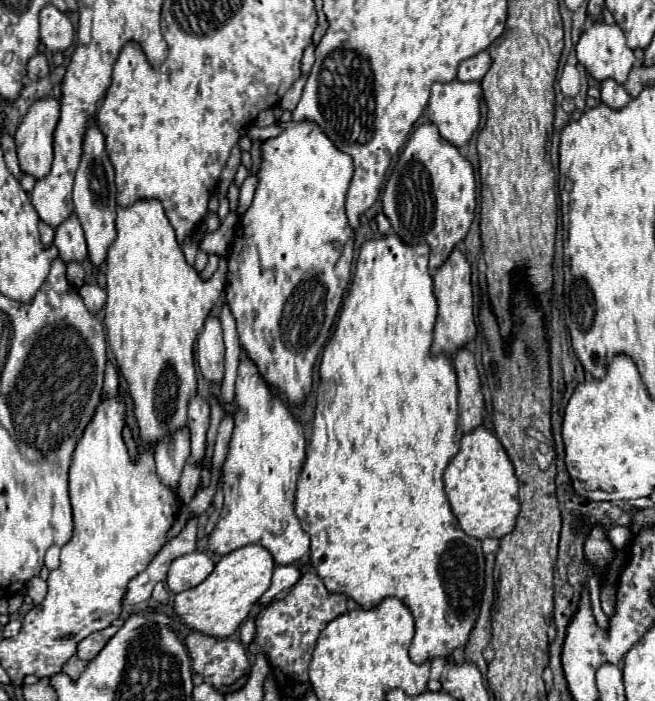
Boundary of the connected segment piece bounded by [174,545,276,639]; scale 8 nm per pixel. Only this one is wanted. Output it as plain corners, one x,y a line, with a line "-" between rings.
244,545
224,555
200,585
178,593
174,599
174,609
188,627
218,639
230,637
248,617
252,605
268,591
274,567
274,557
266,547

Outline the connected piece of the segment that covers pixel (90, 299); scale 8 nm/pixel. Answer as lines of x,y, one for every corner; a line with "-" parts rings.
82,285
78,293
80,293
86,309
92,311
92,315
98,313
106,303
106,291
102,287
98,287
98,285

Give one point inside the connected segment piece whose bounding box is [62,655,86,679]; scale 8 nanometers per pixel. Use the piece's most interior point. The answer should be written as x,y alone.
75,666

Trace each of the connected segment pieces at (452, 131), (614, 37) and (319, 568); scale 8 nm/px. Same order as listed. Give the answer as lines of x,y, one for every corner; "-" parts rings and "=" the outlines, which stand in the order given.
450,81
450,83
434,83
432,95
428,101
428,117
440,129
440,135
456,147
462,147
470,141
472,133
480,125
480,97
482,87
478,81
=
600,21
580,35
576,55
596,81
614,79
616,83
624,83
636,61
632,49
626,45
622,29
=
388,233
380,239
370,239
360,247
356,273
352,279
352,287
348,297
342,305
336,331
322,353
320,363
320,383
316,389
316,411
312,421
312,437
306,451
306,461
296,485
296,515
302,523
302,529
310,535
310,563
316,569
318,577
332,593
344,593
352,597
360,607
368,609
380,603
384,597
398,597
408,605
416,621
416,633
410,645
410,659
414,663
424,663
434,657
450,657
456,647
462,647
474,627
478,617
478,607
484,591
484,555
482,543
470,535
466,535
460,527
456,517
452,515
450,503
444,493
444,469
448,467
450,459
458,453
456,441
456,399
458,399
458,385
456,385
456,371
452,361
446,355
432,357
430,345
434,337
434,323
436,323
436,297
434,285
428,271
428,255
430,247
426,243
408,245
398,235

